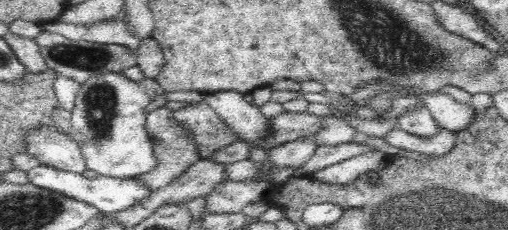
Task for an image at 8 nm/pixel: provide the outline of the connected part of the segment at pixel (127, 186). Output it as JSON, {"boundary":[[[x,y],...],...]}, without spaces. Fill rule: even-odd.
{"boundary":[[[41,163],[38,164],[38,167],[30,169],[27,174],[32,185],[51,189],[76,201],[84,201],[84,203],[92,205],[92,208],[104,214],[116,214],[124,211],[124,209],[128,210],[134,205],[142,203],[148,197],[148,194],[152,192],[134,177],[118,178],[99,175],[96,179],[88,179],[82,174],[62,171],[56,167],[42,165]]]}

